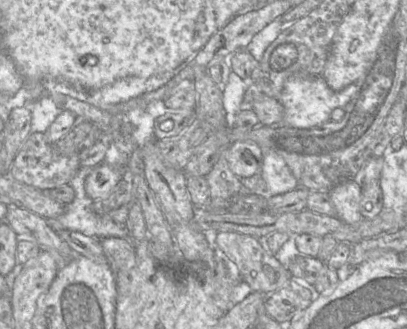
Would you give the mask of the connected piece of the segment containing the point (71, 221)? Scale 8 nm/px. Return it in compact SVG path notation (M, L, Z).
M80 167L69 183L75 192L74 200L65 205L65 210L60 216L47 219L47 223L56 232L76 231L98 240L104 237L128 239L125 224L115 222L109 214L102 215L94 211L96 201L88 197L85 191L85 180L92 170L93 167Z

